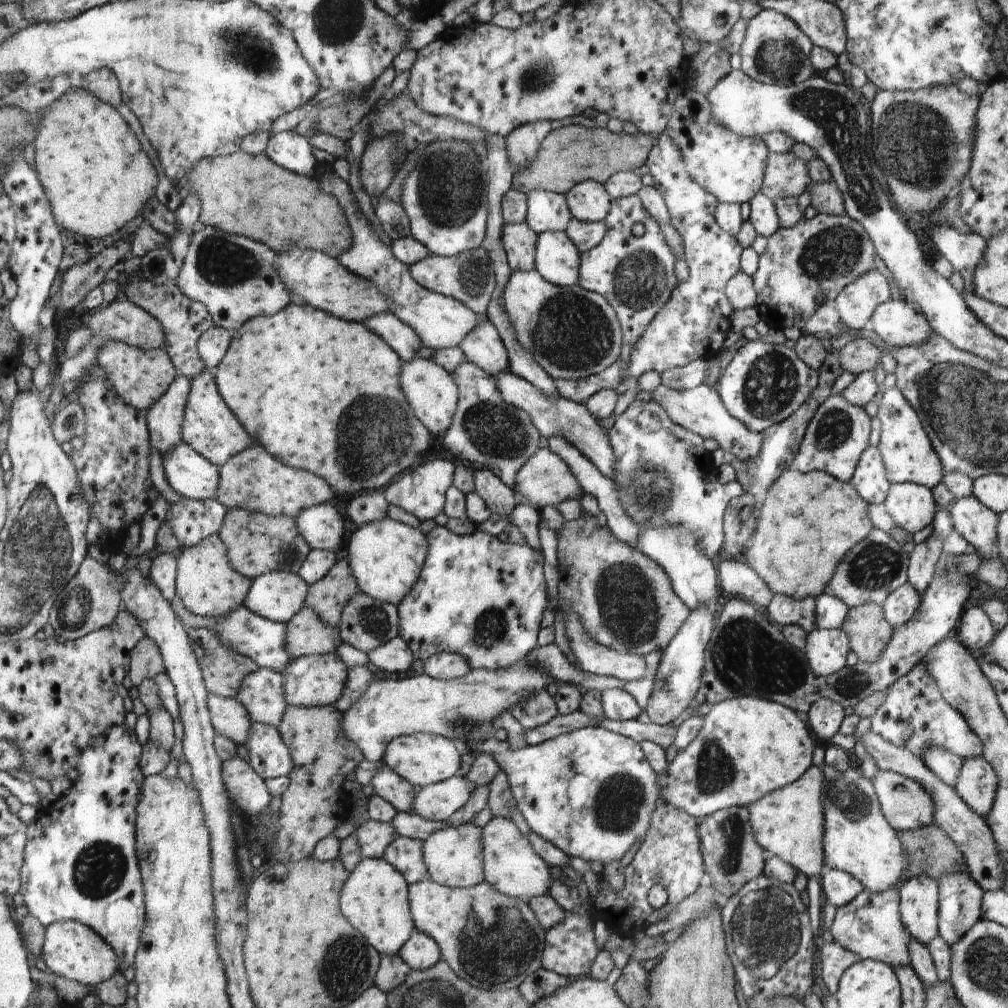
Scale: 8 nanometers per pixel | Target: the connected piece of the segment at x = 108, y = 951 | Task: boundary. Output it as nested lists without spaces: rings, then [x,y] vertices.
[[[80,921],[56,923],[47,927],[43,956],[53,975],[65,976],[94,987],[121,972],[121,956],[115,948],[99,932]]]

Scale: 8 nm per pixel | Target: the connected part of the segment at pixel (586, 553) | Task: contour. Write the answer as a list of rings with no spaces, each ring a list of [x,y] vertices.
[[[583,509],[581,516],[577,520],[565,522],[564,527],[560,532],[556,532],[556,534],[558,538],[557,561],[559,562],[558,566],[561,567],[560,570],[562,571],[559,572],[558,582],[560,601],[564,601],[579,614],[585,632],[588,631],[596,639],[597,643],[604,645],[606,648],[618,651],[619,653],[642,654],[642,656],[646,656],[646,654],[650,655],[652,651],[662,650],[675,638],[679,632],[679,628],[682,627],[689,618],[691,610],[684,604],[683,600],[680,600],[679,595],[675,592],[674,586],[671,584],[670,577],[655,560],[652,560],[651,557],[640,552],[637,547],[628,546],[617,538],[607,527],[598,525],[597,518],[585,513]]]

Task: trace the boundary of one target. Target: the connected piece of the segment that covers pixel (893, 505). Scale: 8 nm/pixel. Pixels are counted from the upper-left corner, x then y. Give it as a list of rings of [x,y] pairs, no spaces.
[[[891,483],[883,505],[897,526],[914,534],[935,518],[932,491],[916,483]]]

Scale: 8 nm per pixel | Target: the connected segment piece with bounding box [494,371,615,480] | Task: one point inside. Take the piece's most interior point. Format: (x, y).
(553, 416)

